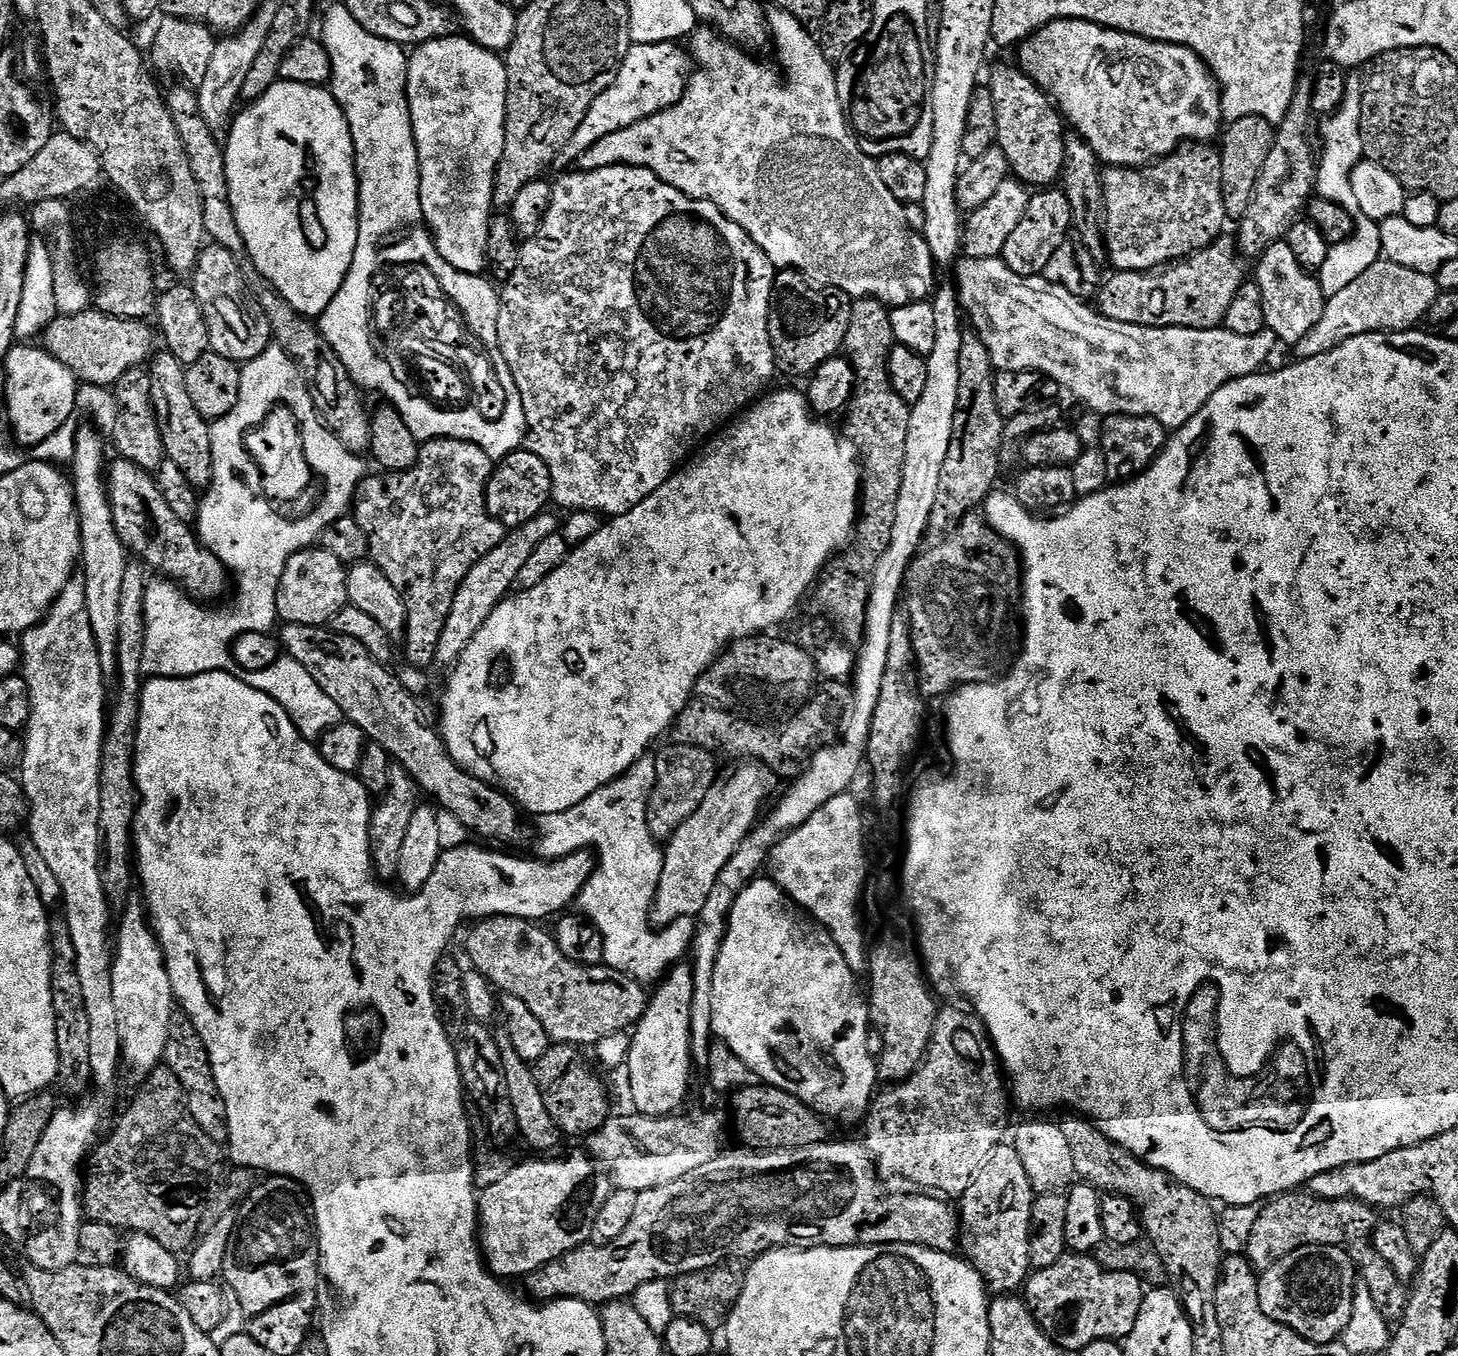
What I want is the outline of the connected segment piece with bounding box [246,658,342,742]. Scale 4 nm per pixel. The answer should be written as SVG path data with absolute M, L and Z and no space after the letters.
M281 658L266 670L247 673L246 679L250 686L254 686L254 690L262 690L262 694L274 698L274 702L278 702L278 706L286 710L305 740L319 741L326 730L341 723L338 702L334 702L334 698L330 698L330 694L326 694L326 690L322 690L322 686L318 686L314 678L310 678L310 670L306 670L306 666L302 666L297 660Z

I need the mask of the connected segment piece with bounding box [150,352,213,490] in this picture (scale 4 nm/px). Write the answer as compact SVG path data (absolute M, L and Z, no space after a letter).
M164 352L161 354L163 355L160 358L158 356L155 359L155 361L151 363L150 375L152 378L151 398L152 401L154 402L156 417L159 420L159 430L163 438L163 448L164 448L165 457L171 460L172 462L174 462L174 464L178 466L180 470L182 470L182 474L185 474L186 480L190 482L193 488L197 490L204 490L207 489L208 486L210 486L210 484L212 483L212 476L213 476L213 446L212 446L212 436L211 436L211 425L209 424L209 421L204 420L202 416L198 414L198 410L196 410L194 407L194 402L192 402L190 399L190 394L188 394L186 391L185 369L183 368L183 365L180 363L179 360L174 359L171 353Z

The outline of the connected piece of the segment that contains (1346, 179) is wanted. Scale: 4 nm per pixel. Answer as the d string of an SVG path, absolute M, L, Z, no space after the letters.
M1354 78L1347 81L1347 92L1344 96L1344 103L1341 104L1339 110L1329 115L1320 126L1320 140L1324 148L1321 147L1317 193L1332 203L1336 203L1344 210L1355 217L1356 228L1348 242L1340 245L1331 245L1328 249L1326 262L1318 271L1318 279L1323 290L1323 294L1328 299L1334 297L1343 290L1346 290L1350 283L1360 278L1372 265L1376 264L1382 256L1382 238L1380 232L1380 224L1369 218L1368 216L1359 215L1360 207L1358 206L1358 198L1355 197L1352 174L1360 161L1365 157L1364 143L1362 142L1361 132L1361 114L1362 114L1362 98L1364 97L1364 89L1361 81Z

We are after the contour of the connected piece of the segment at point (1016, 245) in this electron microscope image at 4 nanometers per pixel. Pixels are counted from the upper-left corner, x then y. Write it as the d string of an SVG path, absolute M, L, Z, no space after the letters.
M1040 190L1031 197L1029 208L1010 238L1006 240L1002 259L1012 272L1020 276L1038 276L1047 273L1050 258L1064 245L1073 231L1071 203L1064 190Z

